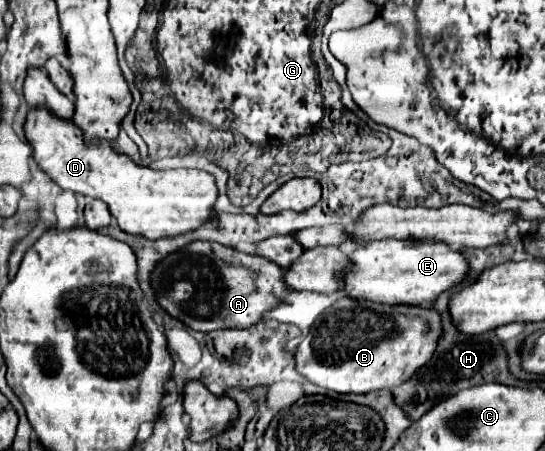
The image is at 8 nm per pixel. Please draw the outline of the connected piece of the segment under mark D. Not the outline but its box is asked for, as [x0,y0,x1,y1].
[25,109,217,237]

